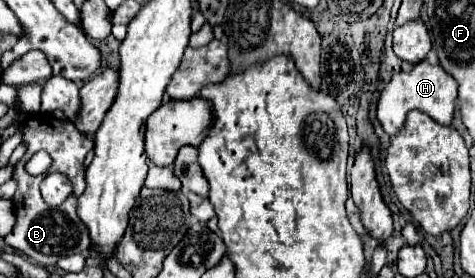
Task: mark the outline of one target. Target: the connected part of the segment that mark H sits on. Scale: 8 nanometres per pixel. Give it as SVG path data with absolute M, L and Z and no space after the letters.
M423 59L423 61L415 63L411 71L399 71L391 77L387 87L379 95L377 119L381 121L383 129L389 135L399 131L399 127L405 121L407 111L411 111L411 109L421 109L423 113L427 113L429 117L439 121L441 125L449 125L453 119L455 99L457 99L457 81L453 81L449 77L449 73L445 69L441 69L441 65L431 65L431 63L427 63L427 59Z

